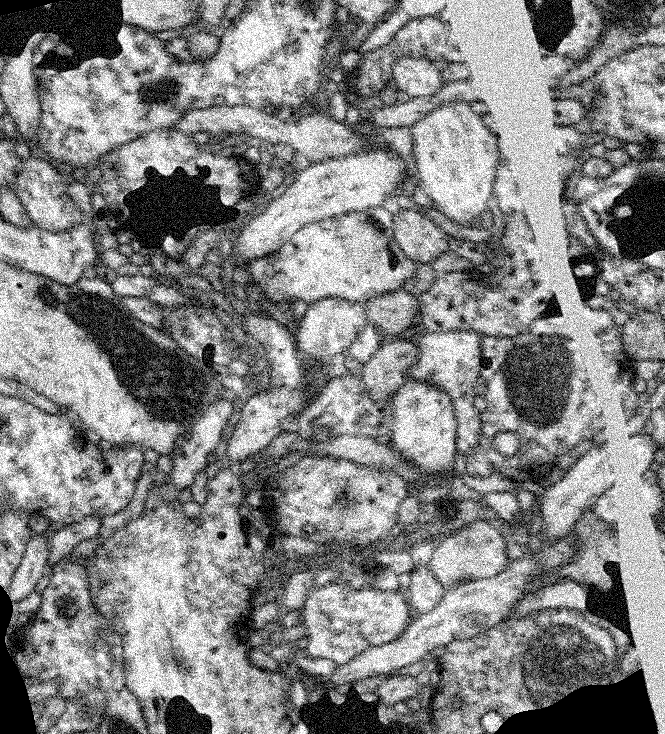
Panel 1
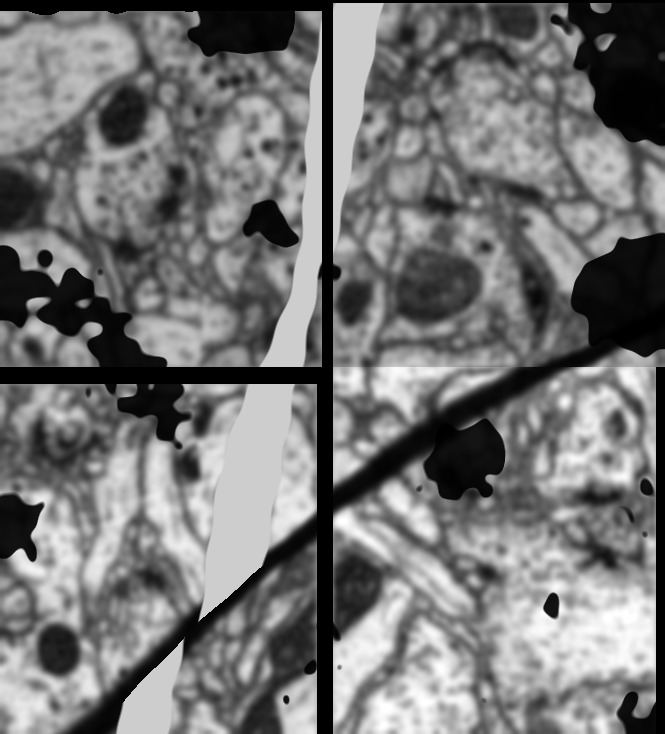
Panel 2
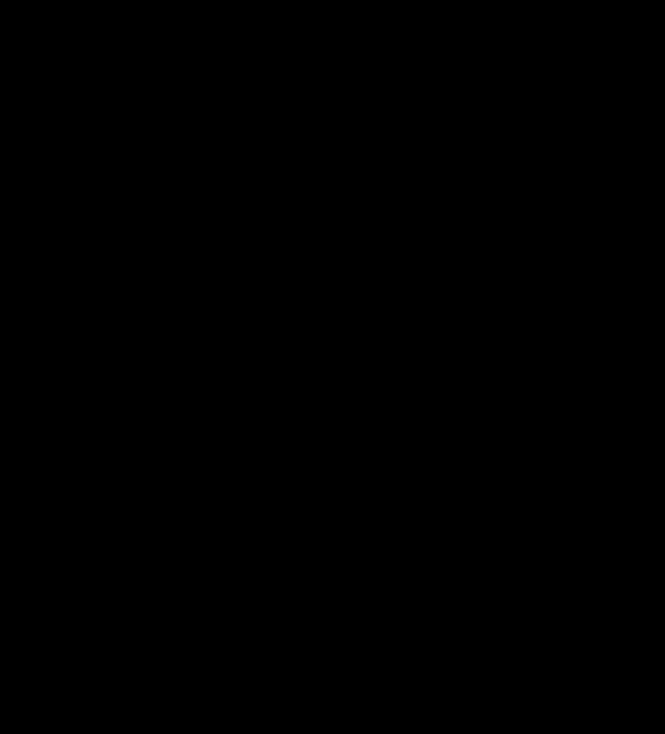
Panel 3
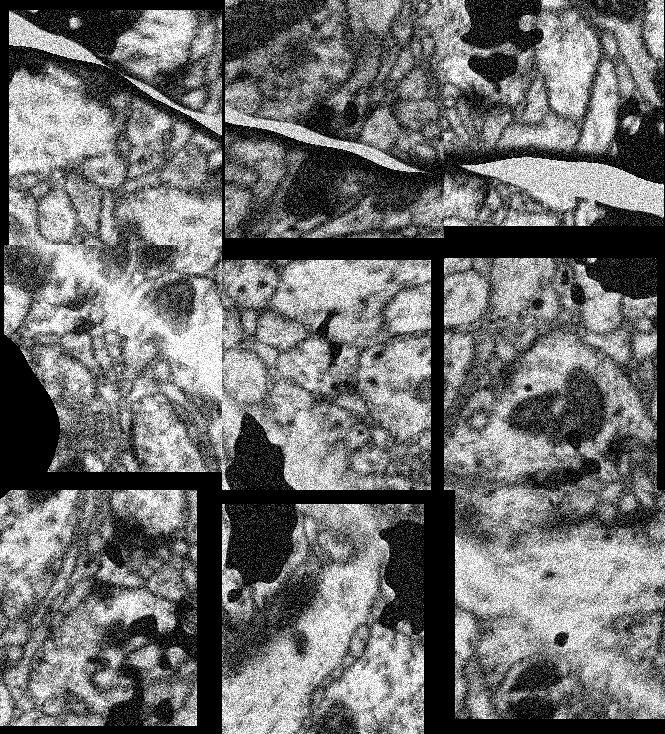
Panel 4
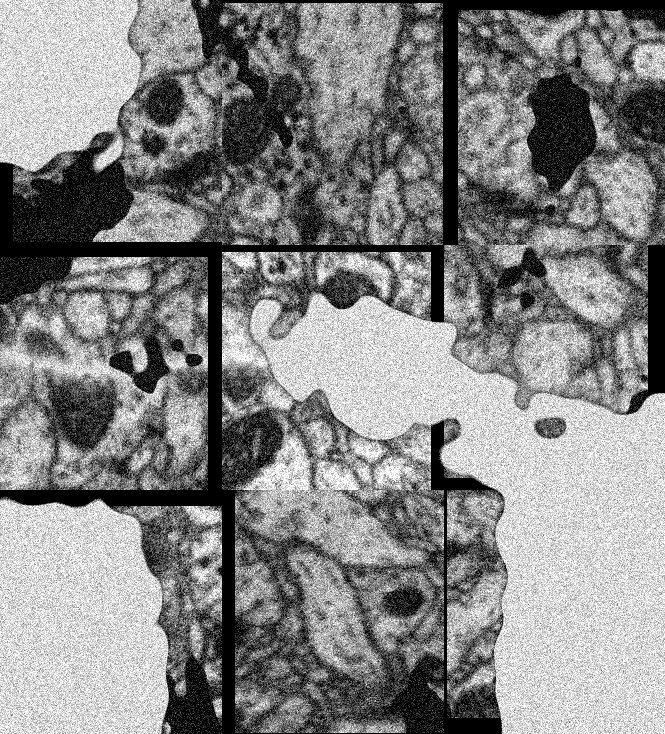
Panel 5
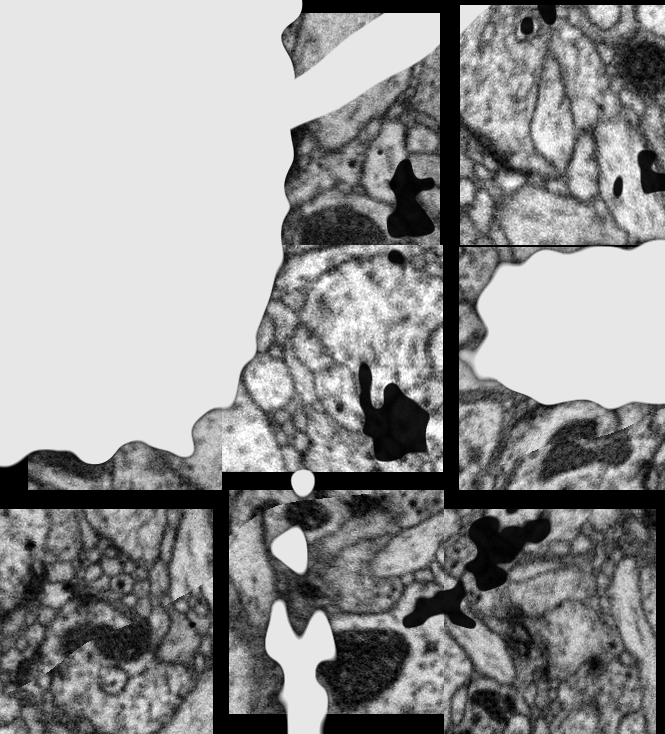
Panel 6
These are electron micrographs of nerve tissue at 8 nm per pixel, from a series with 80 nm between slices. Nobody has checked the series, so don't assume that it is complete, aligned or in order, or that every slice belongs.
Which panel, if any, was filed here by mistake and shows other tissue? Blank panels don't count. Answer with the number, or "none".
none

